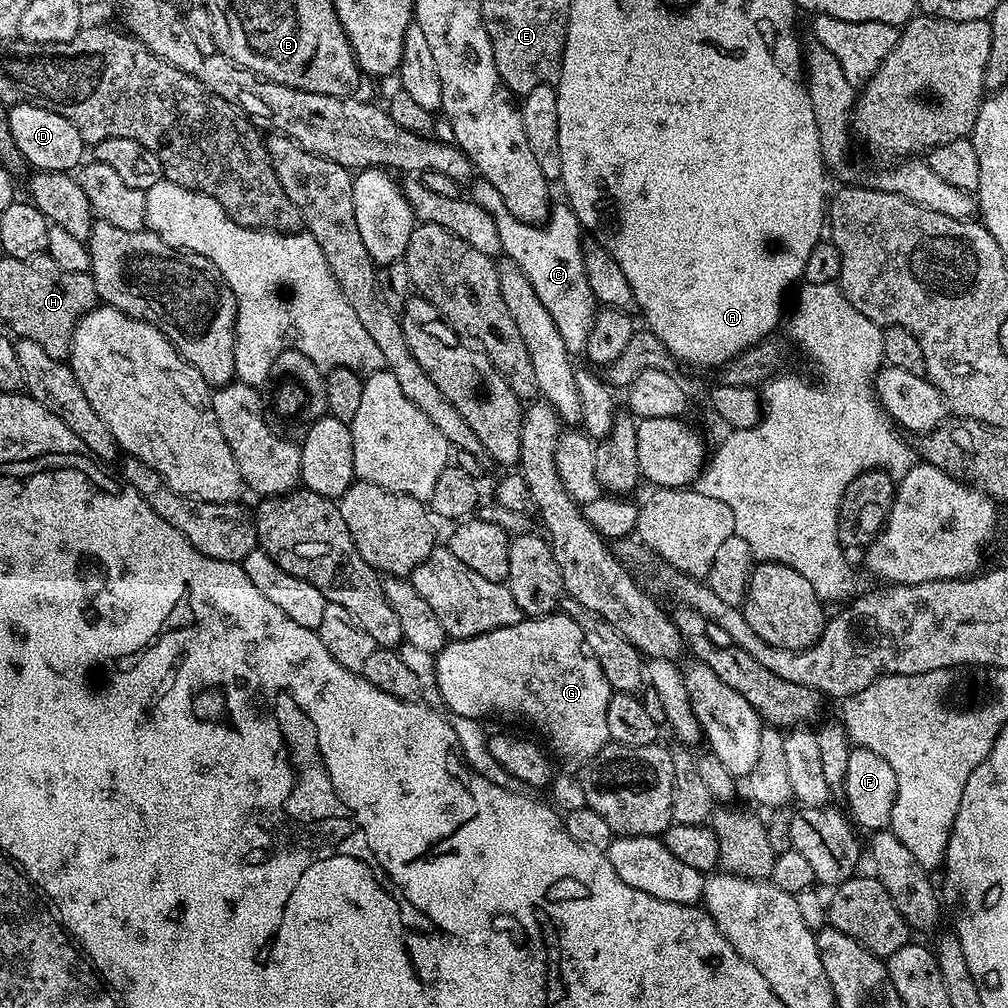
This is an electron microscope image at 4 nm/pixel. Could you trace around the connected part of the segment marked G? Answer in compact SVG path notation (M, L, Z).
M563 614L522 618L514 626L490 630L465 640L452 640L435 657L436 688L443 707L448 707L452 716L479 721L483 721L484 716L528 719L548 739L547 747L564 760L599 757L604 745L609 743L607 711L613 690L610 682L606 682L606 674L602 674L602 666L584 643L584 635L574 618Z

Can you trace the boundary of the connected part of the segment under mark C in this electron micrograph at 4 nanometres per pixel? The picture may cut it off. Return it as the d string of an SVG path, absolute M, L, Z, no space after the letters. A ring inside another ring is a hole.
M480 178L475 184L475 202L494 218L503 255L508 255L512 259L509 261L532 283L542 306L546 306L550 318L554 318L558 334L562 334L562 342L566 342L569 352L583 353L588 347L592 324L596 321L598 301L586 278L580 219L574 215L567 203L561 202L557 208L555 205L551 209L550 223L547 226L525 224L523 220L510 214L502 194L498 194L498 190L489 180ZM548 226L549 228L544 228Z

